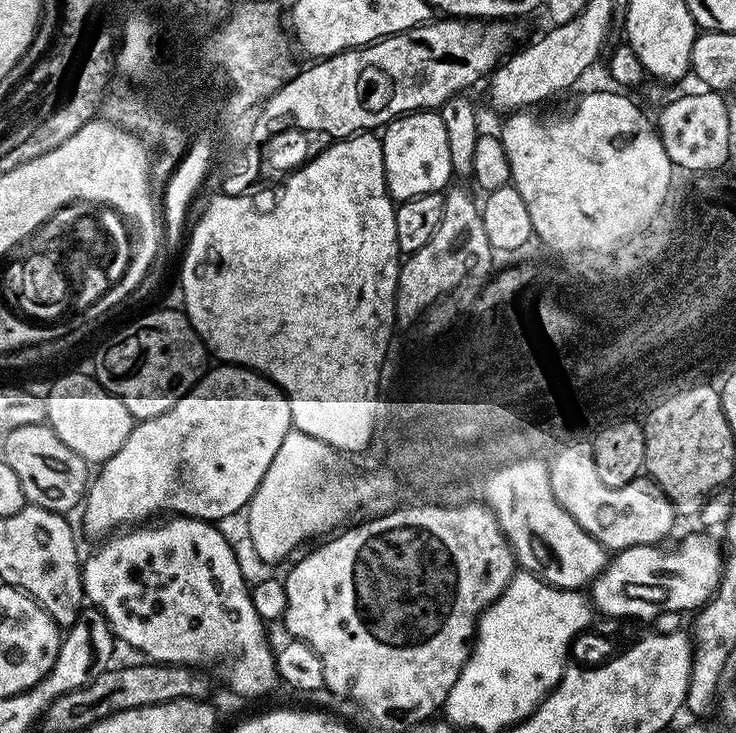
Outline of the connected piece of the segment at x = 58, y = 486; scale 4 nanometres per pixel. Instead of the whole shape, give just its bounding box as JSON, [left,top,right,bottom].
[2,423,90,514]

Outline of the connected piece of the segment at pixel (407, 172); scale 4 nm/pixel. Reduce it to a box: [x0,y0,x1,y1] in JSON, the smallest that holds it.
[382,110,454,202]

